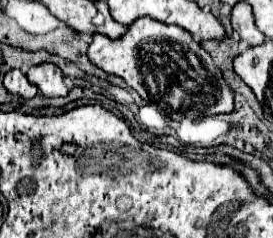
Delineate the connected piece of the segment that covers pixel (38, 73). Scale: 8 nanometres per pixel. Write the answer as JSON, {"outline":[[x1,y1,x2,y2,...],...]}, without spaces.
{"outline":[[41,63,29,69,29,81,39,87,39,93,45,97,65,97,69,89,63,83,63,73,53,63]]}

